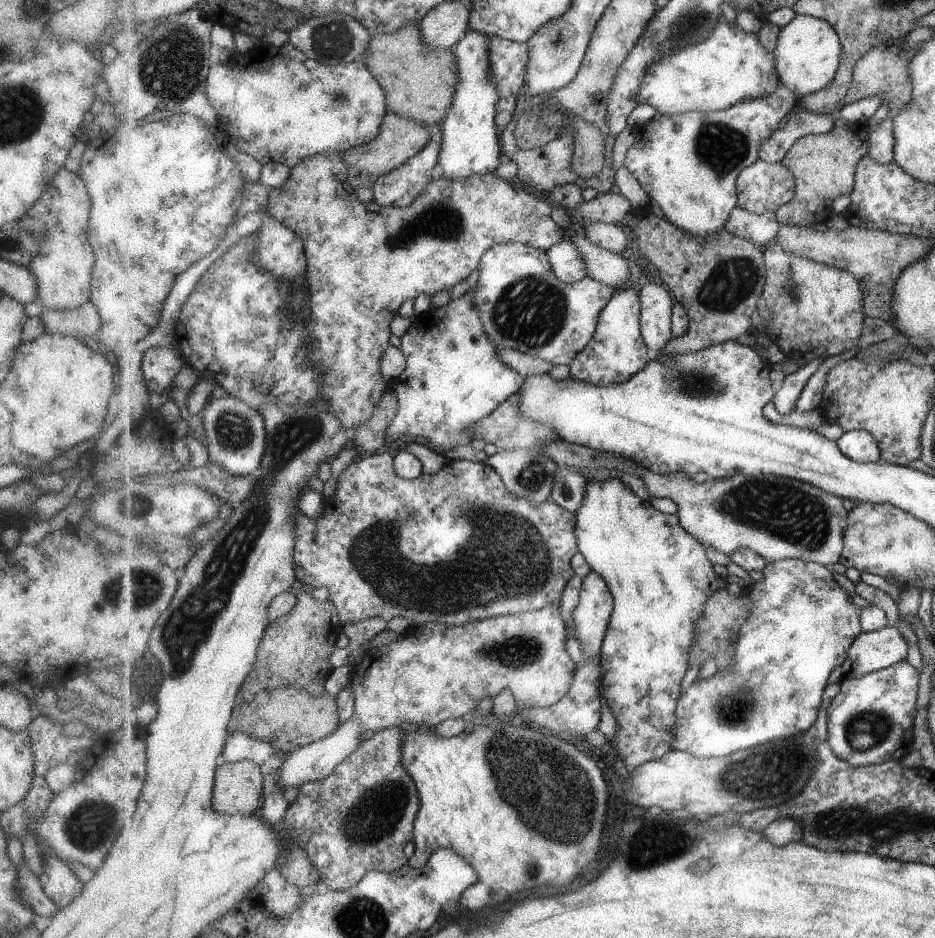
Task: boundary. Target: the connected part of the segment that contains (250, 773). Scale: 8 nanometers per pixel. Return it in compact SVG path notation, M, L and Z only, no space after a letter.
M255 761L221 762L213 775L211 806L222 815L259 812L264 784L264 772Z

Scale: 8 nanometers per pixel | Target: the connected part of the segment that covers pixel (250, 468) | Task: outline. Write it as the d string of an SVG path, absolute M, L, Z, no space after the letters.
M237 397L215 399L202 412L210 462L229 469L235 476L255 474L268 450L266 422L262 412Z

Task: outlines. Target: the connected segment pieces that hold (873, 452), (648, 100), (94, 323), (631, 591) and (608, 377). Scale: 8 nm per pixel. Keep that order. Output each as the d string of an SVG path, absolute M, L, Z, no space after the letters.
M846 431L837 440L841 450L852 458L862 463L876 463L882 458L882 448L876 437L869 431Z
M723 18L709 39L670 54L650 67L637 100L639 104L652 104L659 113L724 111L746 100L773 95L779 85L775 53L763 46L757 34L743 32L737 25L731 28Z
M91 302L72 309L44 309L38 317L45 326L45 332L72 336L79 340L81 336L95 338L100 327L100 318Z
M611 477L607 480L591 479L586 486L586 495L581 508L576 512L576 535L578 538L578 547L580 553L585 556L593 571L597 571L611 587L614 596L614 613L606 632L604 643L601 649L602 668L605 670L602 678L603 696L608 700L618 718L618 730L611 748L615 755L625 759L630 770L635 770L649 761L659 760L673 750L673 730L676 726L676 708L681 696L681 682L687 676L687 670L690 668L690 648L693 639L696 636L696 622L704 615L705 604L709 597L722 584L722 579L716 573L714 564L711 564L705 547L680 523L677 515L665 514L657 510L651 501L641 498L631 487L617 477Z
M637 287L615 291L611 302L601 311L592 342L569 365L571 377L596 385L611 386L627 382L643 371L652 358L642 335L641 307L640 293Z

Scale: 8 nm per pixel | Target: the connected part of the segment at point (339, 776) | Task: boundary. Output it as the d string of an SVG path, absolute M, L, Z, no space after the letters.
M393 727L388 729L383 729L377 731L373 737L363 741L360 747L351 755L347 760L344 760L337 768L333 774L330 774L327 778L318 781L309 781L299 787L299 796L289 805L286 812L287 826L289 826L290 831L294 834L296 838L296 843L299 847L304 849L313 866L319 870L320 880L322 880L330 889L335 889L337 891L345 892L351 890L354 886L357 886L365 878L365 875L371 871L377 872L395 872L397 869L403 868L408 864L409 859L405 856L403 848L405 844L409 844L411 840L414 840L414 824L416 823L416 818L418 817L418 812L421 808L421 801L418 791L418 786L415 780L409 774L408 768L404 766L404 732L401 727Z

